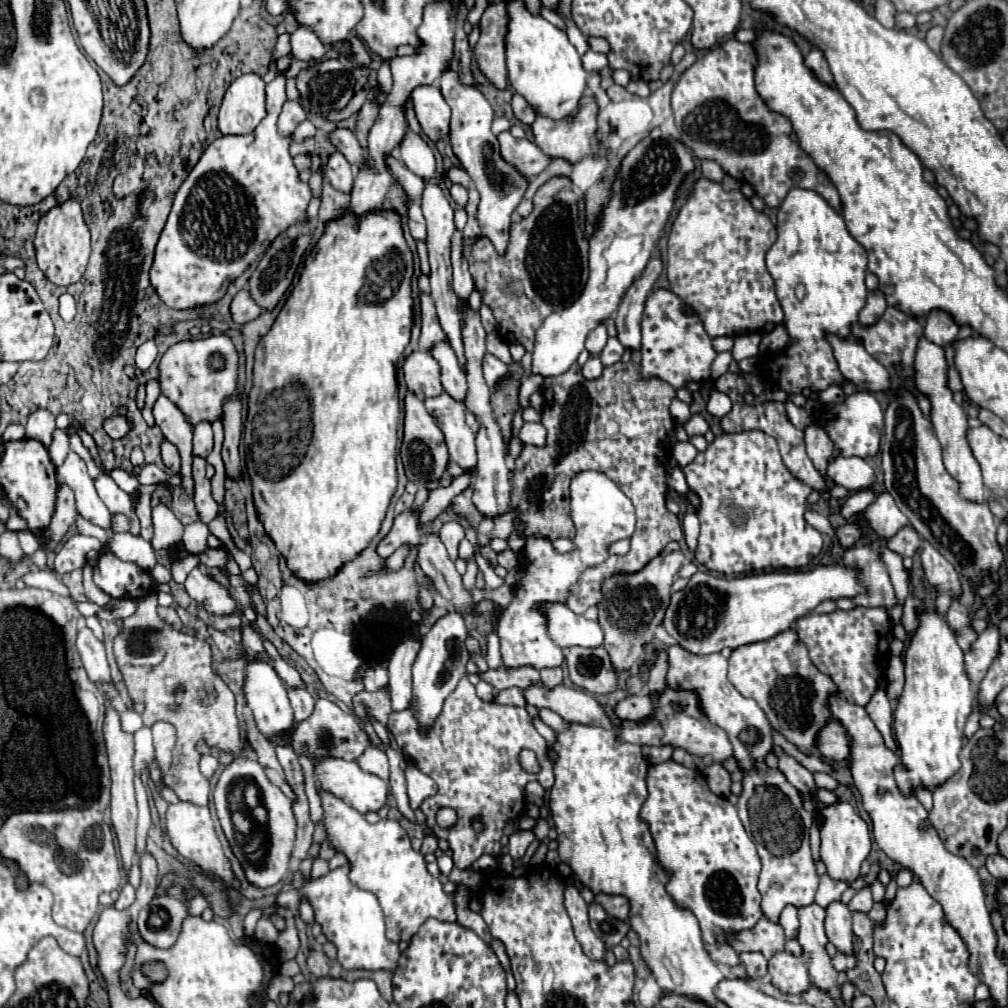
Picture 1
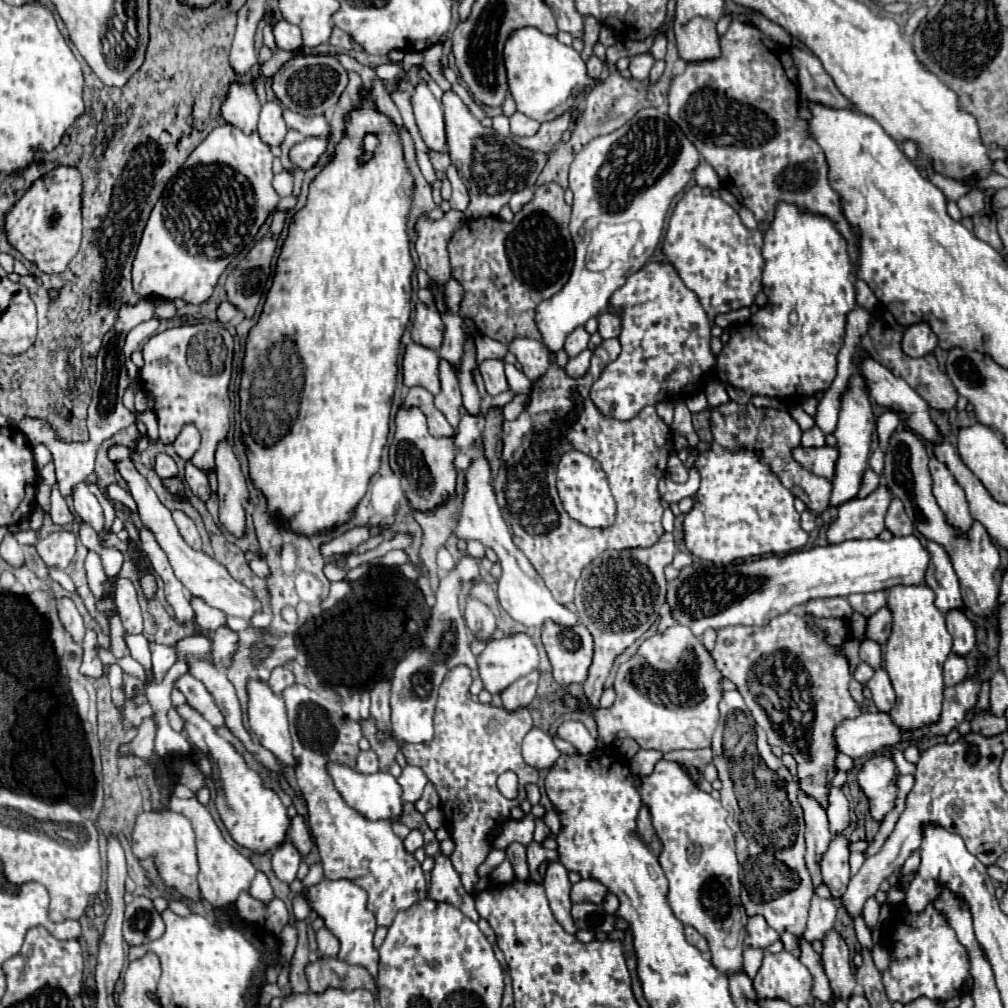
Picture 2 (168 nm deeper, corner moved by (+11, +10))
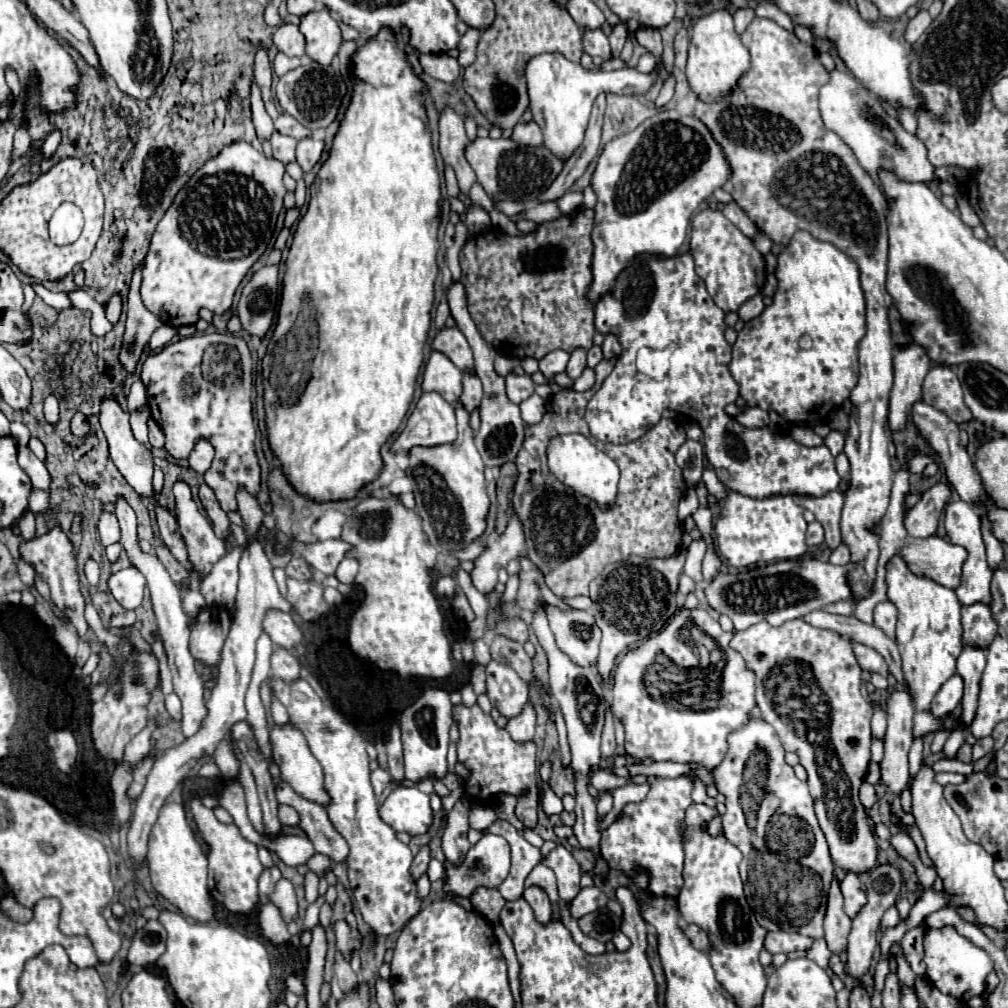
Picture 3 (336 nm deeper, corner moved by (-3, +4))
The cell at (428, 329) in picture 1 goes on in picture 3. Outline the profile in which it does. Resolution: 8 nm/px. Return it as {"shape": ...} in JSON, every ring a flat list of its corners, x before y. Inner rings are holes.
{"shape":[[457,328,441,330,433,340,433,350,443,352,459,370,475,374,473,352,471,352,471,346,467,344,465,336,461,334,461,330,457,330]]}

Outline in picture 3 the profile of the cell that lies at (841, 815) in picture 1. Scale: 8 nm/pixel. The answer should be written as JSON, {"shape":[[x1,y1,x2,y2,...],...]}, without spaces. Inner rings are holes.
{"shape":[[847,874,845,880,841,882,841,892,845,898,845,912,849,918,855,918,859,910,865,906,867,896,863,892,863,886,855,874]]}

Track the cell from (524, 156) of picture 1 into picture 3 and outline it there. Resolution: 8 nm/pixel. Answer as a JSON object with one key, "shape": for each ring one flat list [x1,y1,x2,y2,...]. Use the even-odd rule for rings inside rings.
{"shape":[[623,20,613,26,613,30,609,34,609,42,611,42,611,48,613,48,615,56,619,56,619,52,623,50,623,44,627,42,629,36,631,36,631,32,629,32,629,28,627,28,627,24]]}

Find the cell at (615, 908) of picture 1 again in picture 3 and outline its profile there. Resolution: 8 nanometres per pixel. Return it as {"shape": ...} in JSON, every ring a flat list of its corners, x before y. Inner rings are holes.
{"shape":[[591,886,591,888,583,888,583,890,567,904,567,908,569,908,571,918,579,920,581,916,585,916,585,914,589,914,589,912,595,912,597,908,603,908,605,904,607,904,605,892,603,892,601,888,597,888,597,886]]}

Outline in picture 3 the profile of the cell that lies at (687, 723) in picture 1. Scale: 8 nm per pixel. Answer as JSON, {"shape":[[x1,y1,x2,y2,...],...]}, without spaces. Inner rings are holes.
{"shape":[[681,608,663,630,655,632,621,658,613,676,611,712,617,720,623,722,625,752,629,756,639,762,651,758,653,762,671,760,683,764,699,764,707,770,715,770,723,762,727,752,727,734,743,728,749,722,749,712,755,708,755,672,749,670,743,656,729,646,731,638,733,632,725,632,719,622,713,620,703,608],[693,628,699,628,717,642,725,660,721,672,709,674,709,668,701,668,699,654,693,650,691,644,687,644],[667,658,673,662,675,670,667,672]]}

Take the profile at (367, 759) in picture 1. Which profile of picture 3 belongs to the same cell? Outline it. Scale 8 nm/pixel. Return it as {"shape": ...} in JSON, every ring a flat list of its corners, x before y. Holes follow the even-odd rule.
{"shape":[[377,768,375,772,371,772,371,786,375,790,375,796,379,796,389,786,389,772,383,768]]}

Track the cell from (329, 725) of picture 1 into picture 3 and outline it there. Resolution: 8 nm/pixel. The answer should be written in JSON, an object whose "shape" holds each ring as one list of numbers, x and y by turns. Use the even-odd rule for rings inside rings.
{"shape":[[269,678,269,686,273,696,287,708,291,724,303,732,311,754,323,768,325,788,331,794,327,814,349,844,349,884,363,920,377,934,391,936,399,932,421,910,421,900,417,898,415,880,409,872,413,860,409,846,397,840,393,828,387,826,377,808,373,808,375,794,369,782,367,740,335,708,327,708,303,678,293,682]]}

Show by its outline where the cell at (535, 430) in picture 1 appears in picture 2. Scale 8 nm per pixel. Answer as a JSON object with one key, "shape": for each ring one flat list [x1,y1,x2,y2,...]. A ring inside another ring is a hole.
{"shape":[[523,394,523,396,515,396,513,402,505,404,505,408,503,408,503,416,505,416,507,420,515,420,515,418,525,410,527,400,529,400,529,398,527,398,525,394]]}

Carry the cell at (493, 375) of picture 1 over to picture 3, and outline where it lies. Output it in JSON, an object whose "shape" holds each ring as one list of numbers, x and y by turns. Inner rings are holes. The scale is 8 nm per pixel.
{"shape":[[509,374,505,380,507,380,507,396,515,404,523,402,525,398,529,398,535,392,535,384,533,384,531,376,527,376,527,374,523,374,523,376]]}

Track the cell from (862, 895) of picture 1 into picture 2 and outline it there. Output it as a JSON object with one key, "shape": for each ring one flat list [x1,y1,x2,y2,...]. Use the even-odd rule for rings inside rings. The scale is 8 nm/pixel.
{"shape":[[859,914,857,920,855,920,855,934,857,934,857,940,859,940,861,946,865,946,865,948,869,948,869,950,873,948,871,930,869,930,869,926,867,926,865,920,863,920,863,914]]}

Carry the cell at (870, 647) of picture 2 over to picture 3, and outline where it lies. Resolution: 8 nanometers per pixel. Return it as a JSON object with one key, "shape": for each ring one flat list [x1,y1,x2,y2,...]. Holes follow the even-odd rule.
{"shape":[[851,642,851,646,853,646,853,654,855,654,857,664,859,664,861,670,877,672,877,674,881,674,883,678,889,676,887,662,883,660,883,656,879,656,879,652,875,652,873,648,867,648,865,644,859,644,859,642]]}

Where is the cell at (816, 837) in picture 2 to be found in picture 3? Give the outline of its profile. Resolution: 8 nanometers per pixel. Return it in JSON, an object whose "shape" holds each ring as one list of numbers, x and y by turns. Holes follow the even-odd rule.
{"shape":[[833,880,829,896,827,896,827,914,825,914,825,940,833,954,841,954,847,950,847,936,851,932,851,918,843,912,843,896,839,890,839,882]]}

